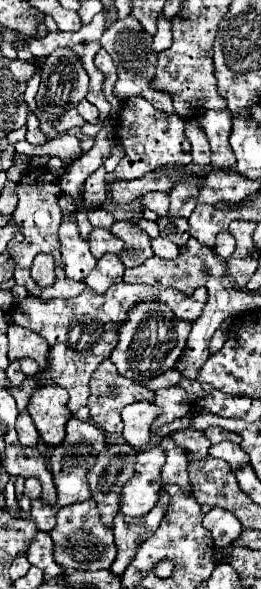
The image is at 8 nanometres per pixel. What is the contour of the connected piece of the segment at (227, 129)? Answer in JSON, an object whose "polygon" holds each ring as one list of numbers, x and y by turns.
{"polygon":[[207,110,199,118,201,128,207,132,211,144,211,166,213,168,233,168,235,156,231,152,231,114,229,110]]}

